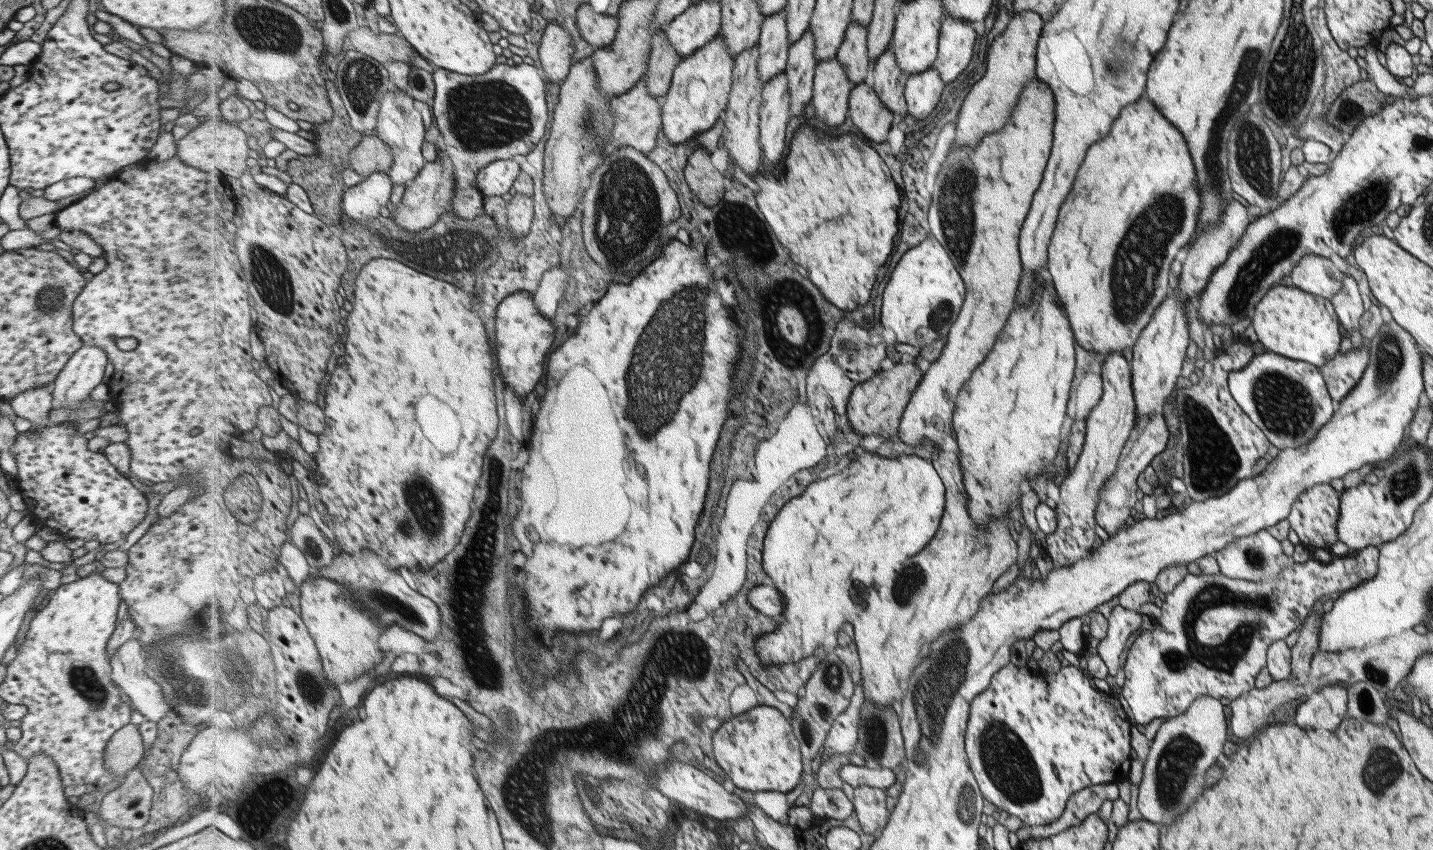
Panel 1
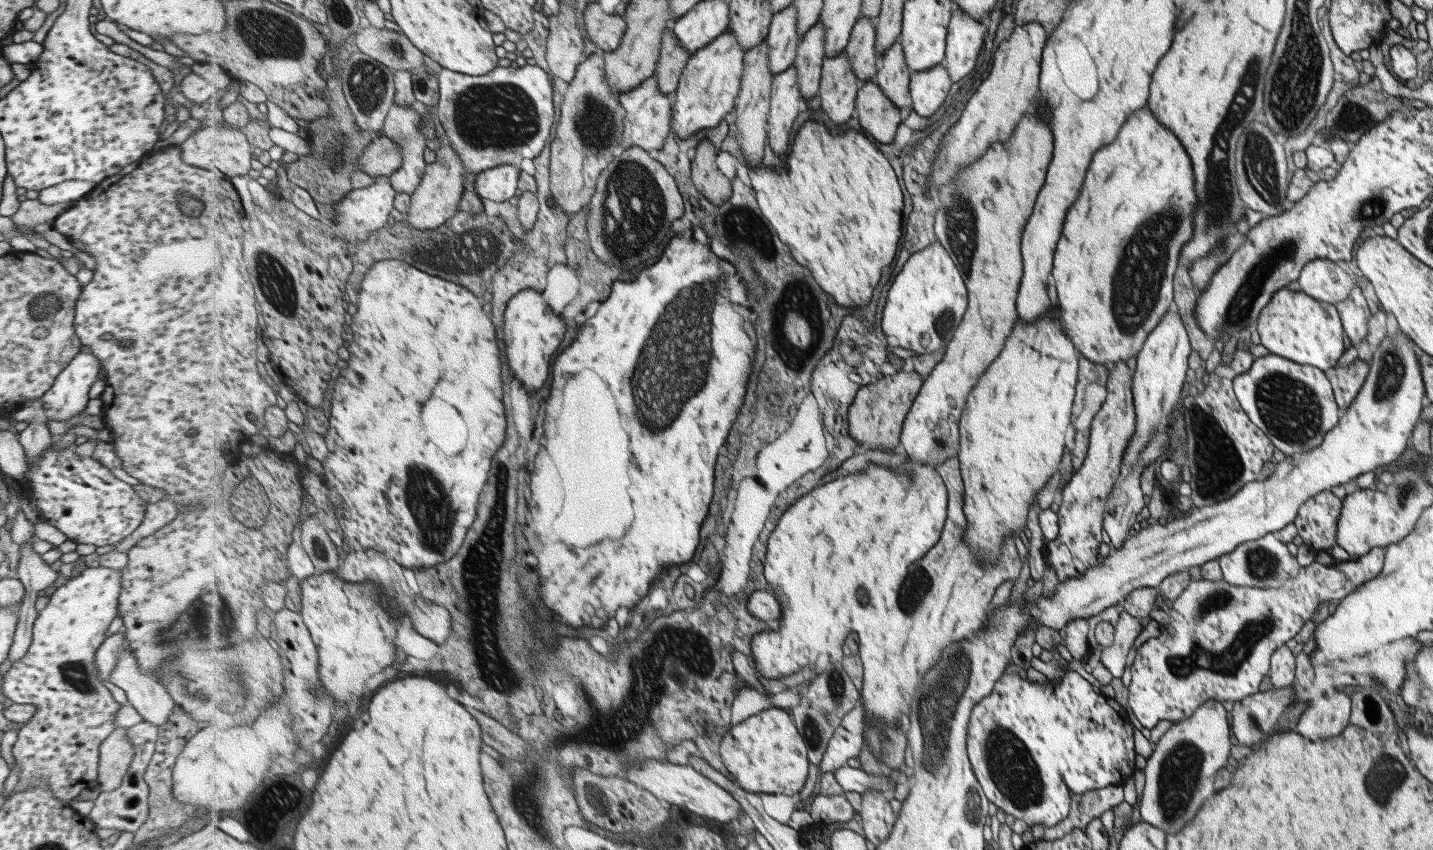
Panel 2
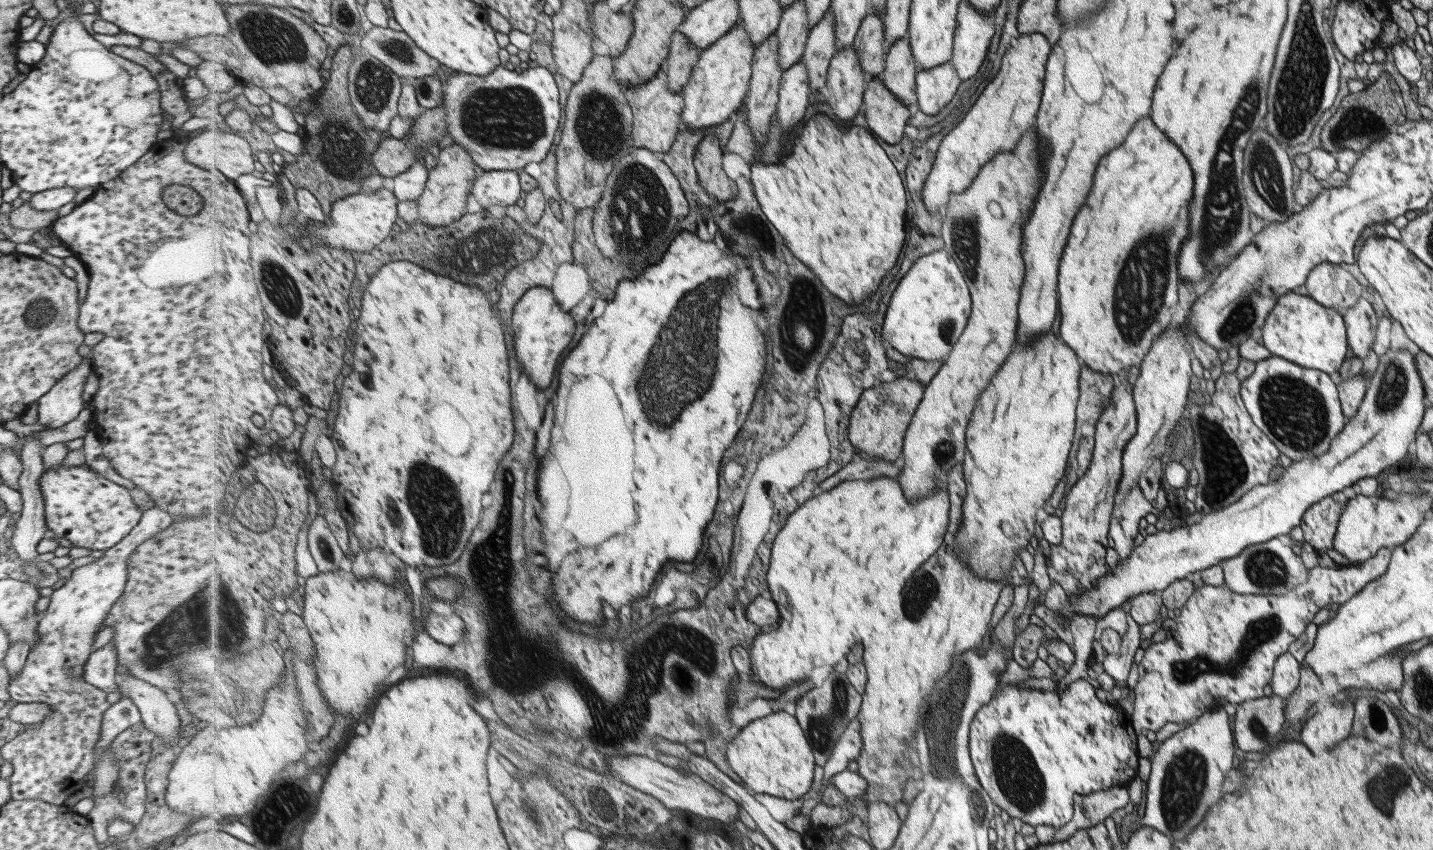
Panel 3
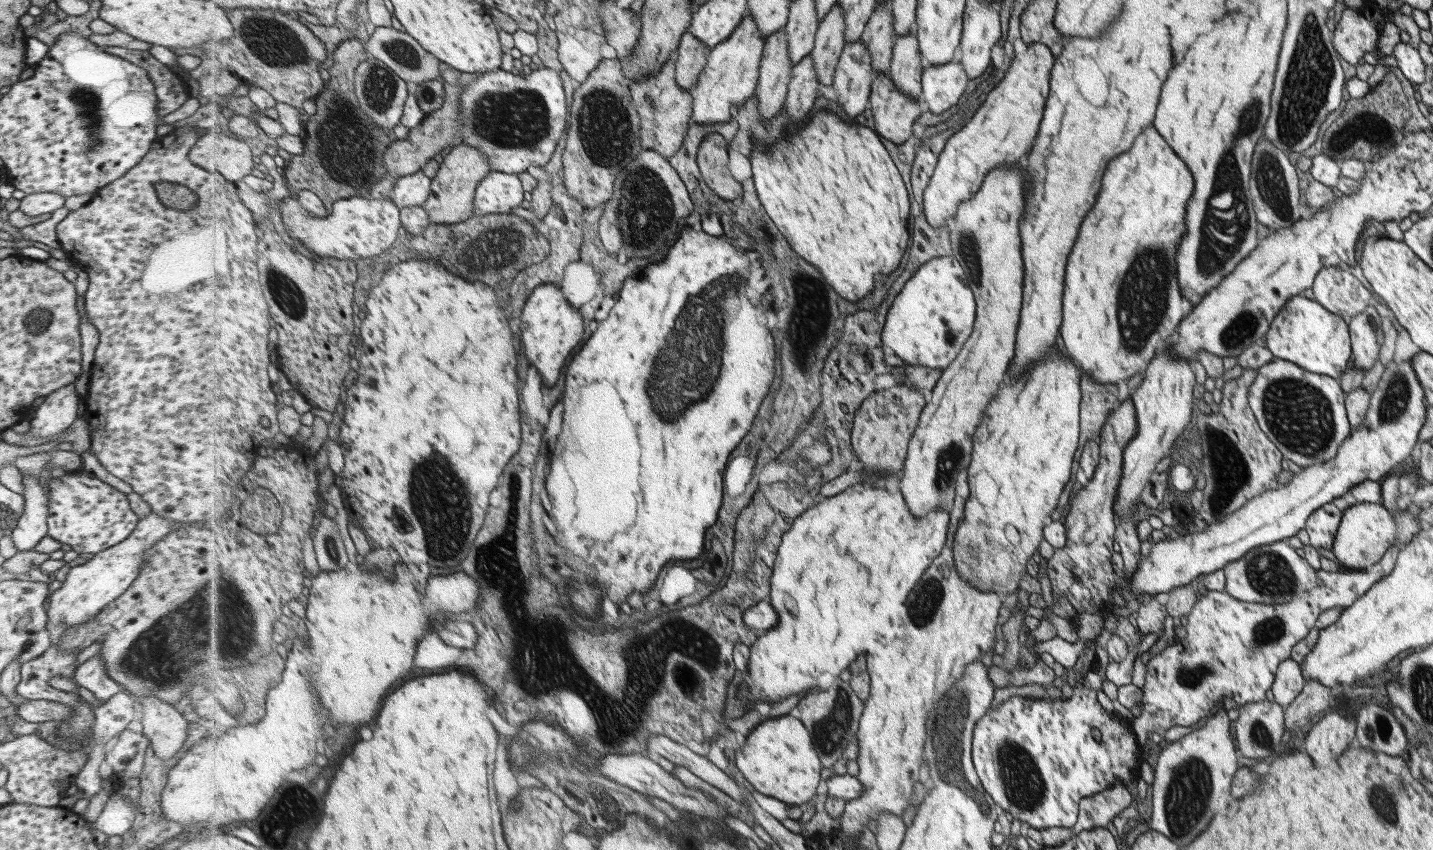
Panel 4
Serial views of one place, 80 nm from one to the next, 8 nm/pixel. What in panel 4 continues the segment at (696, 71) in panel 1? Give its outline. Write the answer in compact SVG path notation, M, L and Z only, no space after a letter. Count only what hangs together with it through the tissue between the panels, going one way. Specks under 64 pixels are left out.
M745 15L738 29L725 42L712 47L700 81L689 92L694 96L692 122L727 124L732 118L730 108L736 108L755 96L760 81L761 61L764 60L766 39L753 15Z

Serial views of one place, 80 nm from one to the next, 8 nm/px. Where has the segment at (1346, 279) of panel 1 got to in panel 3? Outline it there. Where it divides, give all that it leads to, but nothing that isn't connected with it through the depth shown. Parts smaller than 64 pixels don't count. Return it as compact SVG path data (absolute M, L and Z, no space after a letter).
M1359 297L1351 308L1342 311L1348 332L1348 343L1354 356L1365 358L1372 349L1373 321L1376 320L1371 304L1363 297Z

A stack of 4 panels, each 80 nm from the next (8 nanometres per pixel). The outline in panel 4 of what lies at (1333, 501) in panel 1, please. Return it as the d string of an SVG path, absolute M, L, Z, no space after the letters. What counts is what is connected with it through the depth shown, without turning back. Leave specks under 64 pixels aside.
M1331 502L1320 506L1313 512L1304 525L1305 532L1309 537L1309 546L1313 546L1315 549L1331 550L1341 515L1342 512Z

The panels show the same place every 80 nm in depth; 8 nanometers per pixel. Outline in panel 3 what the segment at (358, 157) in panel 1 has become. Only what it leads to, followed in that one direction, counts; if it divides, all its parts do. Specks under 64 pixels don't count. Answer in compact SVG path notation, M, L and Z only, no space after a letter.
M445 104L441 105L440 107L433 108L433 109L426 109L426 111L419 116L415 122L412 131L408 137L405 137L403 140L399 140L398 138L393 138L389 136L386 138L381 144L380 147L377 149L373 157L373 164L374 167L377 167L379 174L383 177L391 177L395 178L404 172L407 172L416 162L418 161L418 156L423 153L424 155L427 153L427 150L431 148L431 146L437 144L441 138L445 138L445 136L450 135L451 130L448 128L448 122L446 118L448 117L448 108Z

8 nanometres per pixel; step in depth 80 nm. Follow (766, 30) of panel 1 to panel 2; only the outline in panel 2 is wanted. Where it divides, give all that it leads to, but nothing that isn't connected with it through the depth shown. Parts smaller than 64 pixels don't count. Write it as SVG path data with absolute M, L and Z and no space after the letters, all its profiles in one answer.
M795 5L774 13L769 36L769 58L775 75L791 69L796 61L803 37L798 30L798 10Z

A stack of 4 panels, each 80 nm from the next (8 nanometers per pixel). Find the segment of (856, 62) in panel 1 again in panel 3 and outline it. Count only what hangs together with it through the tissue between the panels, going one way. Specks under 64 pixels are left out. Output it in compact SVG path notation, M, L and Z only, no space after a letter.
M869 14L857 33L853 48L857 49L862 67L871 77L878 76L883 70L883 21L881 14Z

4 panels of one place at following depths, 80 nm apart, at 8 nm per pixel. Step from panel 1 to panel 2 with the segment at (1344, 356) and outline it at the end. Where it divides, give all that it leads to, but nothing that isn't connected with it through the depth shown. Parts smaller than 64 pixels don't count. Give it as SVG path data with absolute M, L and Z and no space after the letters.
M1358 358L1347 367L1334 366L1333 370L1325 370L1324 374L1332 382L1332 390L1336 393L1336 403L1345 410L1353 399L1368 373L1369 365Z

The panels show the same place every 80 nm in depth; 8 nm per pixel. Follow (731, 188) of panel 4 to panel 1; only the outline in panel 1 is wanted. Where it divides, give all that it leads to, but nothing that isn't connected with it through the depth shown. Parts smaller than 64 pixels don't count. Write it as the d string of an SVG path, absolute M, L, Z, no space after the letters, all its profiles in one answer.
M699 147L691 153L685 174L689 188L709 207L721 203L728 190L728 174L721 174L711 162L711 148Z

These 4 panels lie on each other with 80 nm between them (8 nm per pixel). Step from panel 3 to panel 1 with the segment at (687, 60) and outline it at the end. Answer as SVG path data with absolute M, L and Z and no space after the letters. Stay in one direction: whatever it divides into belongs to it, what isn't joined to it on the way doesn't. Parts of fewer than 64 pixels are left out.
M659 28L654 32L650 69L643 81L647 81L651 96L663 99L672 88L676 68L685 56L672 45L665 28Z

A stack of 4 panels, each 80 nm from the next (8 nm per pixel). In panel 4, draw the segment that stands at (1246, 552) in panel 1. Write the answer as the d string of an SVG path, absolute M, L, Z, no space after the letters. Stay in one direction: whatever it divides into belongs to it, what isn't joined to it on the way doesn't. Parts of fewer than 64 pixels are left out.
M1286 540L1257 546L1248 550L1243 557L1228 562L1224 572L1224 590L1241 602L1259 604L1283 604L1303 596L1316 585L1316 570L1311 568Z

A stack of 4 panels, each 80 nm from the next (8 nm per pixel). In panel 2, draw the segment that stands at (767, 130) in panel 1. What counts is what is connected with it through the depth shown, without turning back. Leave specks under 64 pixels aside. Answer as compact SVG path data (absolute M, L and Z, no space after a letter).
M795 65L776 75L772 84L772 112L768 116L768 143L773 150L777 150L777 154L789 150L789 134L795 118L805 111L804 102L799 70Z

